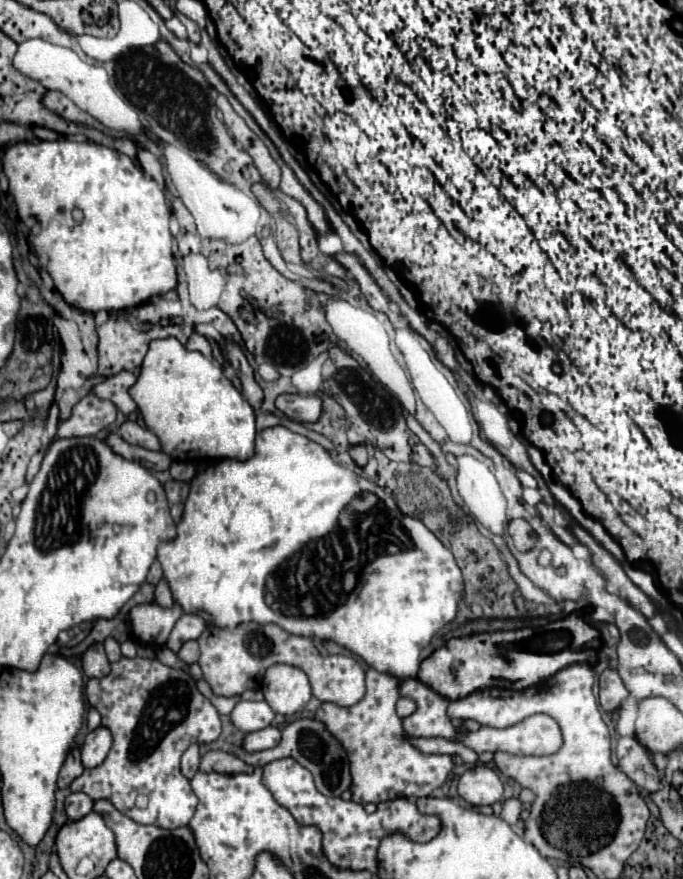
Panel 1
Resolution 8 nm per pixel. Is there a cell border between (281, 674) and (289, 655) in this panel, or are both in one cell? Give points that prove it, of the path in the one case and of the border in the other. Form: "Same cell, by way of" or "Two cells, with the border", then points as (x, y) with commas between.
Two cells, with the border (261, 688), (266, 671), (272, 665), (292, 665), (292, 667), (301, 669), (308, 676), (313, 699)

